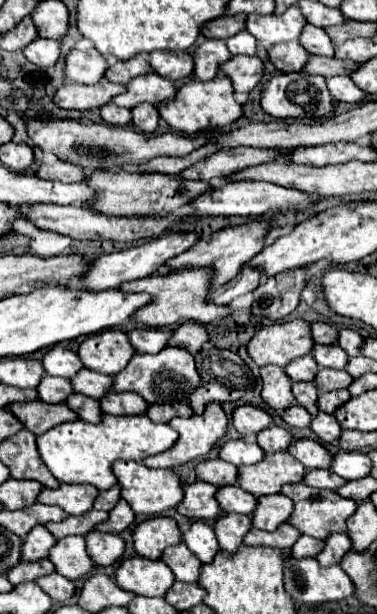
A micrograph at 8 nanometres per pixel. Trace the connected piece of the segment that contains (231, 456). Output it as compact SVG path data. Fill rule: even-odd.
M227 440L225 444L219 446L219 458L225 462L231 462L235 466L243 464L255 464L263 460L263 450L255 442L245 442L245 440Z

